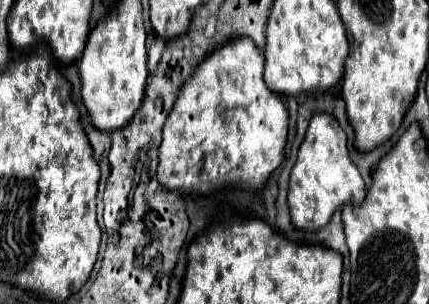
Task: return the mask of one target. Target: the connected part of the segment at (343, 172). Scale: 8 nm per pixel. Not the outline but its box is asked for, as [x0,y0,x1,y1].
[287,114,365,230]

